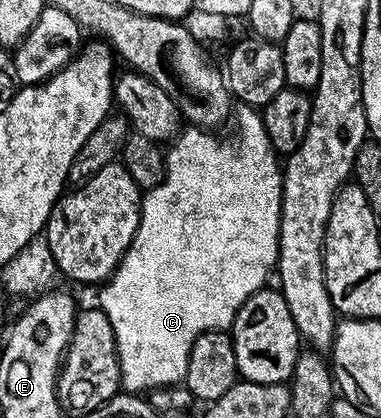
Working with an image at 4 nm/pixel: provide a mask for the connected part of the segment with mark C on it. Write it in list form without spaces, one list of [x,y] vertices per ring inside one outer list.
[[[237,107],[234,112],[234,124],[235,120],[240,129],[233,140],[219,140],[215,131],[188,126],[167,145],[163,180],[143,193],[140,225],[134,234],[132,245],[128,247],[128,252],[120,260],[120,265],[116,267],[110,279],[99,289],[101,292],[98,307],[110,318],[110,326],[114,326],[114,338],[120,359],[120,382],[129,393],[144,394],[154,388],[165,388],[167,384],[181,383],[186,374],[186,362],[190,358],[190,346],[194,346],[194,338],[198,338],[203,332],[231,329],[234,318],[246,302],[246,298],[250,298],[264,287],[266,272],[276,267],[276,255],[280,249],[280,195],[284,189],[282,164],[281,161],[276,161],[278,153],[266,134],[263,115],[257,109]]]

